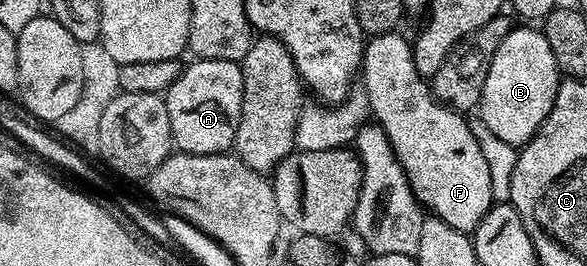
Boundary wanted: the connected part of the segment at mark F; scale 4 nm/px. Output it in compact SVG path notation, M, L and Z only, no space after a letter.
M401 32L372 35L366 41L361 57L359 78L360 81L365 81L363 89L370 102L370 115L375 119L376 125L383 128L385 141L399 160L418 203L432 217L451 224L451 228L462 232L476 230L489 207L494 205L490 169L487 168L482 149L479 148L477 135L471 133L466 115L449 109L448 105L433 97L430 83L417 73L410 39L405 39Z

